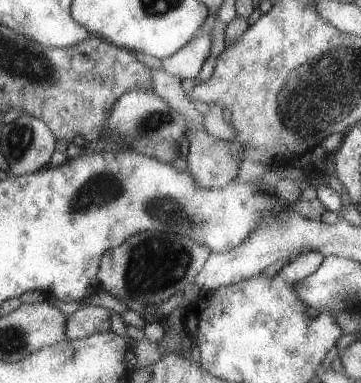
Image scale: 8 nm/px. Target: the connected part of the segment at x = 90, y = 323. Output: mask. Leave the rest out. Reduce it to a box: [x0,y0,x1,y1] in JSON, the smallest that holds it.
[65,303,112,339]

